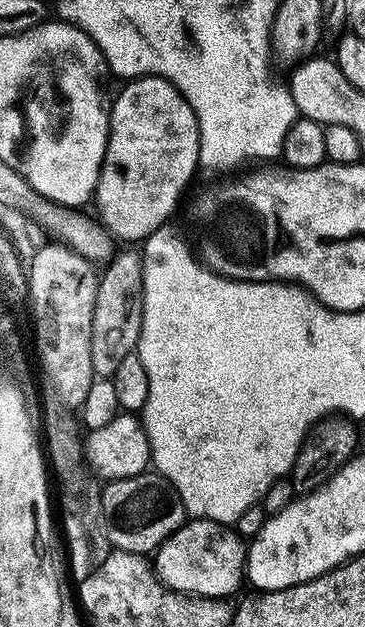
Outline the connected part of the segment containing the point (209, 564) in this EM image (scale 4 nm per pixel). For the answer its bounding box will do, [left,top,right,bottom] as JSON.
[152,519,246,599]

